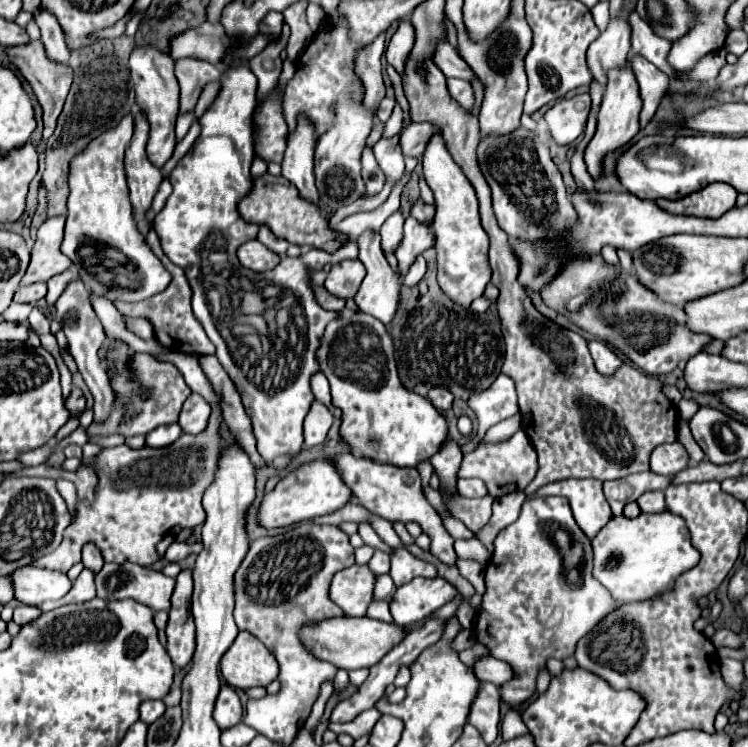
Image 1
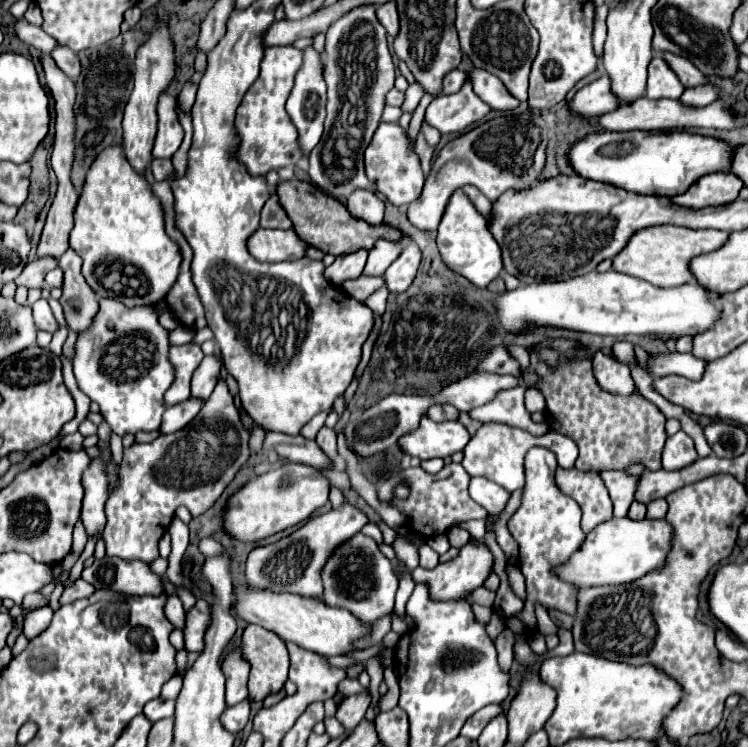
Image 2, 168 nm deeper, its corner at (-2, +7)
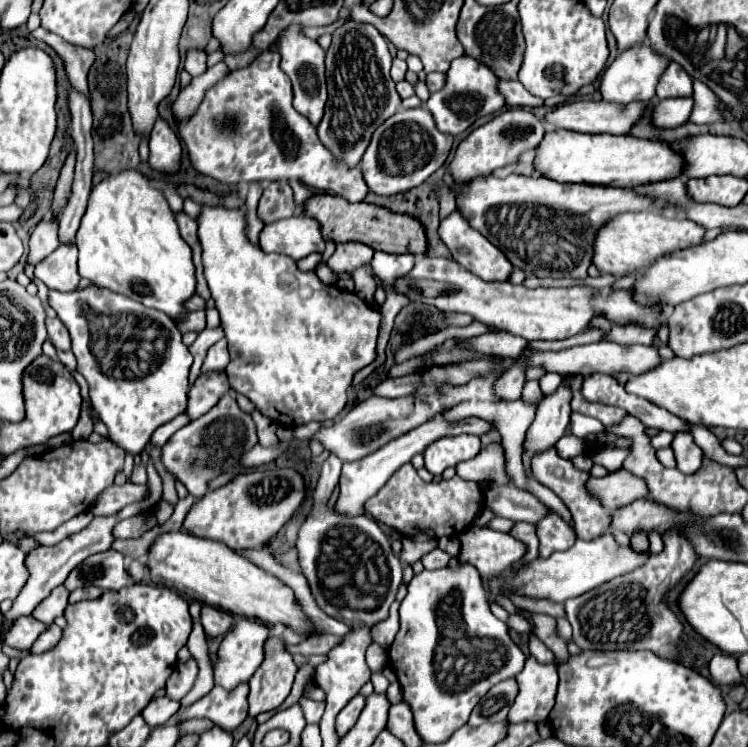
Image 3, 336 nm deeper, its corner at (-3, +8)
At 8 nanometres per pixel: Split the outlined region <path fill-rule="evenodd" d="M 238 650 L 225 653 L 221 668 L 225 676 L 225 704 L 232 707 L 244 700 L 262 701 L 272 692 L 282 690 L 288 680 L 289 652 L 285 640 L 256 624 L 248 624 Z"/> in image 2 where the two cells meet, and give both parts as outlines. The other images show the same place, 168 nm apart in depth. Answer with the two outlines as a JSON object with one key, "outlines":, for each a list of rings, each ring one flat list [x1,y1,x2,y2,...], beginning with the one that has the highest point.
{"outlines":[[[248,624,241,639,242,645,239,649,250,668,247,680,249,701,262,701,272,692,276,693,282,690,288,680,289,652,286,649,285,640,271,630,258,627,256,624]],[[241,650,225,653,221,668,225,676,225,704,232,707,249,699,247,680,250,673,249,664,244,661]]]}

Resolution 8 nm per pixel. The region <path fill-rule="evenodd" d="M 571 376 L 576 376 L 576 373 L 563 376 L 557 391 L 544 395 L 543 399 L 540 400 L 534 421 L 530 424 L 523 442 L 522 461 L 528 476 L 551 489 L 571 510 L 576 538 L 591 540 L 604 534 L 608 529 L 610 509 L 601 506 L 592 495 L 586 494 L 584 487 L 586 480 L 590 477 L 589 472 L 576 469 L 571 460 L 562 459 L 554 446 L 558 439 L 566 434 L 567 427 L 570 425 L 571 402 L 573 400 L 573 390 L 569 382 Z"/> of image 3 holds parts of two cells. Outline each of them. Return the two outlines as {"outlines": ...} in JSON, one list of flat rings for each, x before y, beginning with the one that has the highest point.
{"outlines":[[[576,373,563,376,557,391,544,395,538,404,534,421,527,430,523,442,522,461,530,477,530,459,534,452,554,447,558,439,566,434,570,425,573,400,573,390,569,382,571,376,576,376]],[[554,447,545,448,544,451,534,452,530,459,530,471,532,478,541,485,545,485,562,499,565,506,571,510,574,521,574,531,576,538,583,540,596,539,599,535,606,532,610,524,610,509,605,508,594,499,592,495,586,494,585,482,590,474,587,471,581,471,573,466,571,460,562,459]]]}

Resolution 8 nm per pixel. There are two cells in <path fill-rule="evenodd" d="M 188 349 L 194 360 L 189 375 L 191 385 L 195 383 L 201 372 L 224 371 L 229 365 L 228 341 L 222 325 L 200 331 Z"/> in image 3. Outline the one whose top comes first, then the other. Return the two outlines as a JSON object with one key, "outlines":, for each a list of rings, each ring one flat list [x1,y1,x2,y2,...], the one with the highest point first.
{"outlines":[[[222,325,212,329,205,328,204,331,199,332,199,335,195,339,194,343,188,347,194,360,192,367,190,367,189,375,191,385,192,383,195,383,198,379,198,375,202,372,202,365,206,359,208,349,213,346,214,343,217,343,217,341,223,338,225,338,225,330]],[[223,338,208,349,201,371,224,371,227,365,229,365,229,362,228,341,226,338]]]}

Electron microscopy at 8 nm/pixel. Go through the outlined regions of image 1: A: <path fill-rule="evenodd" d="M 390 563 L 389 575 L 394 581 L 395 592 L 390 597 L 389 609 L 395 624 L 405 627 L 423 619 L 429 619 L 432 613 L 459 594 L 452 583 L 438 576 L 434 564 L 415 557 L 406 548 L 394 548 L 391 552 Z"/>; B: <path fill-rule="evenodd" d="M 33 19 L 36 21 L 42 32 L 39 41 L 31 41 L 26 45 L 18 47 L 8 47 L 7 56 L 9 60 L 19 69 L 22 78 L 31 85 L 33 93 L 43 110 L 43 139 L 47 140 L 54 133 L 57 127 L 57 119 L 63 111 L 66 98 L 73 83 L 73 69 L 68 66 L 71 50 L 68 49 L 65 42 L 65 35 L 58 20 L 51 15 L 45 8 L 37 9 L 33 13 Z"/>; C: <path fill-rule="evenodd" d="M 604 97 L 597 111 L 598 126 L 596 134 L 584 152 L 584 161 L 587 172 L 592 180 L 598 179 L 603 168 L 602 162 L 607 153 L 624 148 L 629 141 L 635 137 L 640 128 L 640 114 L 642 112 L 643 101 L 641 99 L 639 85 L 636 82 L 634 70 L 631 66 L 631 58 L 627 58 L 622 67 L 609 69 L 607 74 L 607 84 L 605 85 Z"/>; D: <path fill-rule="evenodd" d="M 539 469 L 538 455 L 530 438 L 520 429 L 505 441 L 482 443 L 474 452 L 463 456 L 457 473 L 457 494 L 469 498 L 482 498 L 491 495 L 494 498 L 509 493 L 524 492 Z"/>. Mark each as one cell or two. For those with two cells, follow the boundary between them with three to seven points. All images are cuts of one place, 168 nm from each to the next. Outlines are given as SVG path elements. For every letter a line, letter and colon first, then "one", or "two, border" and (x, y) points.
A: two, border (437, 576), (418, 576), (395, 588)
B: two, border (41, 40), (44, 53), (51, 60), (67, 64)
C: one
D: two, border (459, 478), (479, 478), (485, 484), (489, 493)

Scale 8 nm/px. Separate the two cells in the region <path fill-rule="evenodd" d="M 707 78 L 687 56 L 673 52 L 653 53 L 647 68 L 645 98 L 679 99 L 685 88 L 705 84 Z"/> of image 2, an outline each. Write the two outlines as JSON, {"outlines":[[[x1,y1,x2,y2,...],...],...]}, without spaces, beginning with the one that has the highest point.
{"outlines":[[[653,53,647,68,647,90,645,98,650,100,679,99,685,87,661,54]],[[663,52,661,56,666,64,672,68,674,74,678,76,678,80,685,88,706,83,707,78,705,75,700,72,699,68,687,56,680,56,680,54,673,52]]]}

